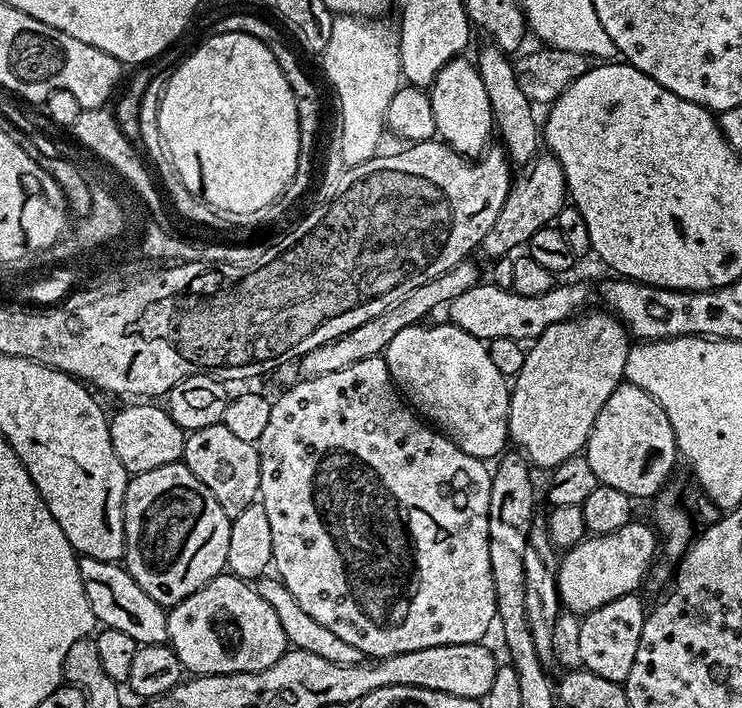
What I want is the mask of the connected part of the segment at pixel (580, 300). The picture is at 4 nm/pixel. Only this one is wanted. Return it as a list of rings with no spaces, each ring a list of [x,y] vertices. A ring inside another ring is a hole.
[[[479,282],[459,294],[446,305],[447,319],[457,324],[466,334],[482,341],[510,338],[521,342],[531,342],[546,330],[546,326],[554,326],[558,322],[569,319],[581,310],[587,309],[588,288],[584,284],[557,283],[546,294],[538,294],[538,298],[526,298],[511,290],[500,289],[493,282]]]

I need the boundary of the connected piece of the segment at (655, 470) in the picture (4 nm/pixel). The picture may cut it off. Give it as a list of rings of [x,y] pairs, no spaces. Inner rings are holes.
[[[621,382],[606,398],[606,406],[598,410],[588,435],[586,455],[599,483],[614,486],[614,490],[633,498],[655,497],[667,485],[664,483],[678,461],[676,435],[666,410],[646,390],[627,382]]]

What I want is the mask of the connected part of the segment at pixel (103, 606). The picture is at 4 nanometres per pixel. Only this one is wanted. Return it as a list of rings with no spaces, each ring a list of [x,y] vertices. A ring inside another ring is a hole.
[[[80,556],[80,573],[90,610],[94,610],[97,621],[103,627],[122,630],[130,634],[137,646],[142,644],[168,644],[168,612],[165,605],[154,602],[128,572],[127,567],[107,560],[95,560]]]

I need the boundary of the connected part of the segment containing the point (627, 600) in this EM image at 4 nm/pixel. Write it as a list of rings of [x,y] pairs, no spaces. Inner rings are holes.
[[[633,594],[614,598],[614,602],[606,602],[606,606],[598,606],[598,610],[587,613],[580,621],[578,638],[582,650],[582,665],[589,668],[598,678],[610,678],[610,682],[623,684],[630,674],[630,666],[634,666],[634,654],[638,654],[638,642],[642,638],[642,626],[646,615],[646,607]]]

